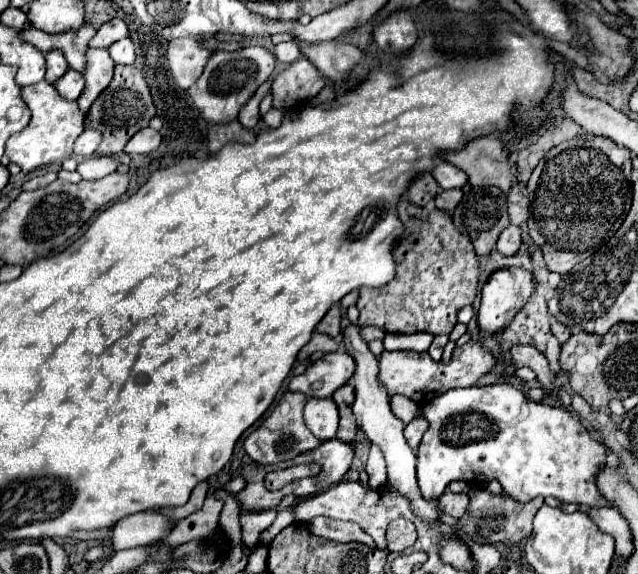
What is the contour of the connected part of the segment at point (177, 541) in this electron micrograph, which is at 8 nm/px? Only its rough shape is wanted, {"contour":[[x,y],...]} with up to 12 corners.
{"contour":[[223,501],[205,505],[181,519],[161,547],[205,539],[218,527]]}

